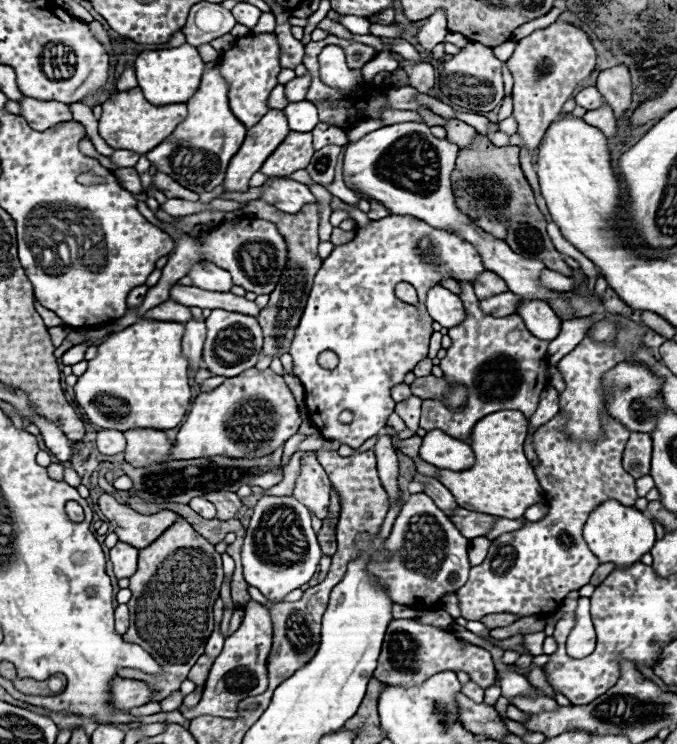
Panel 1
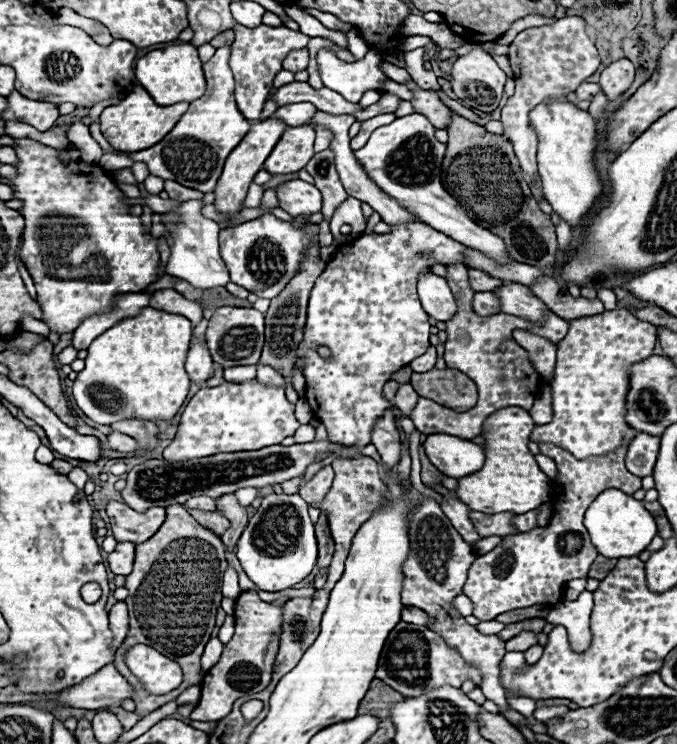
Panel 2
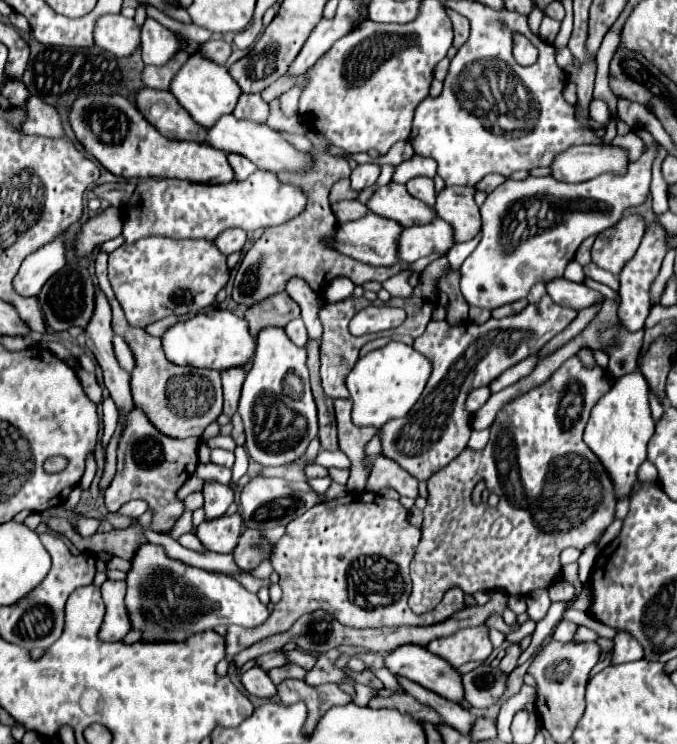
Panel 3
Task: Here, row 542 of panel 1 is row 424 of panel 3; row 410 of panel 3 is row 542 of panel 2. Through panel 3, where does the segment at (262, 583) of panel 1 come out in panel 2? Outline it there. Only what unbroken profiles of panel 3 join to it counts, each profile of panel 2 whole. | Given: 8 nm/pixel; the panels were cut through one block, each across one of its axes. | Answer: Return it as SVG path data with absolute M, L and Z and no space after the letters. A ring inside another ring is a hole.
M270 494L250 518L238 540L236 552L248 578L264 592L280 592L308 578L316 566L318 548L314 524L308 516L308 504L298 494Z

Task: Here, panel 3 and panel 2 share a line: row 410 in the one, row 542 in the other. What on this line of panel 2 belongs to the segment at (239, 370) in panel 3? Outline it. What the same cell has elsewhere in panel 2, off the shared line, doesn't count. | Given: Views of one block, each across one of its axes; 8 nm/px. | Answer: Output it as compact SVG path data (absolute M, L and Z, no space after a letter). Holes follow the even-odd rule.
M224 494L222 498L216 498L216 506L222 512L222 516L226 516L230 520L230 532L226 532L222 536L222 542L228 546L228 550L232 552L244 526L248 524L248 516L246 516L246 508L236 500L234 494Z

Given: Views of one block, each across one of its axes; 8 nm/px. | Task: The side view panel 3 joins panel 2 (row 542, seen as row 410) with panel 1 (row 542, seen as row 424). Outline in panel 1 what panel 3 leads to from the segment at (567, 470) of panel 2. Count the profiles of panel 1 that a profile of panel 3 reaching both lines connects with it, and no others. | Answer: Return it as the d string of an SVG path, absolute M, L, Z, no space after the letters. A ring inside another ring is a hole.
M556 414L534 434L534 450L538 454L538 466L534 466L534 472L542 490L546 492L546 500L550 506L548 514L538 522L526 520L520 530L500 534L496 540L492 540L486 560L470 570L468 582L456 592L462 618L480 620L486 614L504 614L504 612L524 618L524 616L556 612L564 596L570 590L580 590L584 584L588 584L590 576L600 566L600 562L588 550L582 538L582 528L584 522L588 520L588 514L592 514L592 510L596 510L600 502L608 502L608 498L618 500L624 506L634 506L638 498L634 478L622 470L622 462L620 462L630 430L626 430L618 420L610 416L604 418L604 434L596 442L584 442L584 440L568 438L568 434L564 434L564 422L568 422L568 418L564 418L564 414Z

